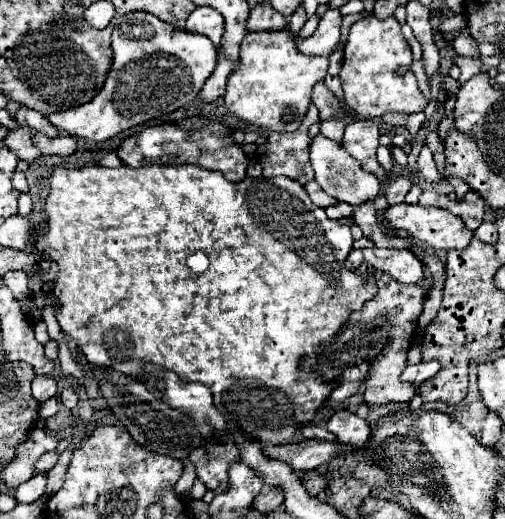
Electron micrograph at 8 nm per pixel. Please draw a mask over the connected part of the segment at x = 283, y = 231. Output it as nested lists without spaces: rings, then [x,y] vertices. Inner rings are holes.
[[[122,164],[120,168],[84,166],[70,170],[58,166],[48,180],[50,192],[44,204],[48,226],[44,236],[36,242],[36,248],[58,264],[58,274],[50,290],[50,296],[58,302],[56,320],[60,322],[62,330],[72,340],[76,340],[78,350],[90,364],[116,366],[120,362],[126,362],[130,366],[136,366],[140,362],[154,362],[166,370],[176,372],[184,382],[200,382],[212,390],[216,408],[222,414],[228,414],[232,422],[244,426],[248,434],[256,434],[256,438],[260,438],[260,442],[264,444],[284,444],[292,438],[298,426],[312,420],[314,412],[328,398],[330,388],[334,388],[334,384],[324,382],[320,374],[311,370],[316,364],[320,344],[332,342],[334,336],[342,332],[344,318],[352,310],[360,310],[360,306],[376,294],[370,266],[364,264],[354,272],[344,268],[344,258],[352,250],[352,234],[348,226],[330,220],[324,208],[312,204],[304,186],[284,176],[278,176],[274,180],[246,178],[242,182],[228,182],[220,172],[210,172],[196,164],[144,164],[140,168]],[[302,356],[306,359],[303,366],[298,363]]]

